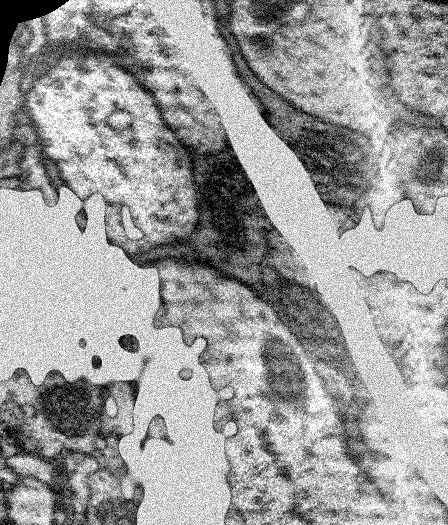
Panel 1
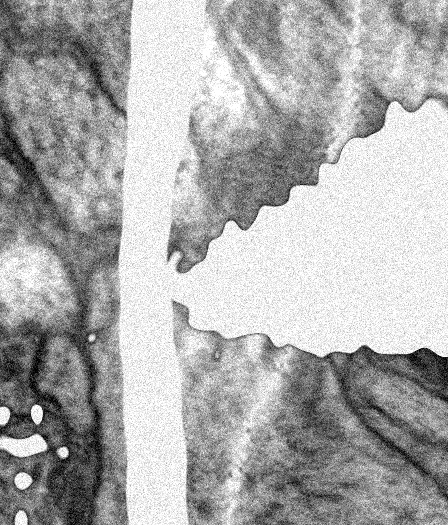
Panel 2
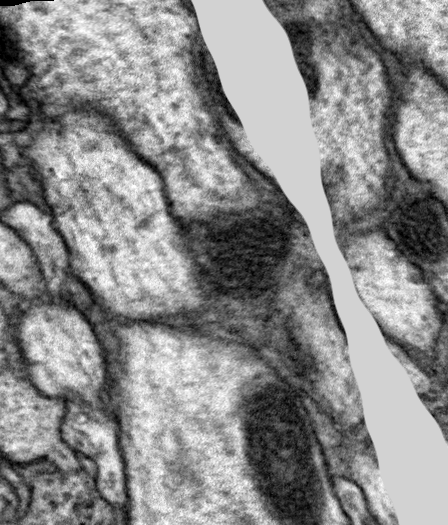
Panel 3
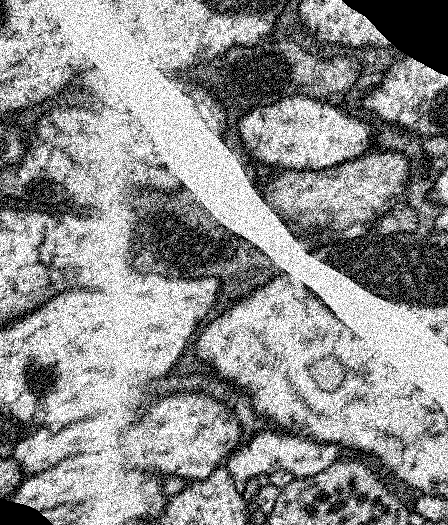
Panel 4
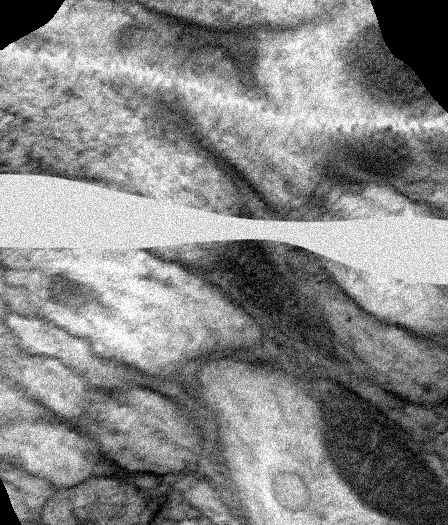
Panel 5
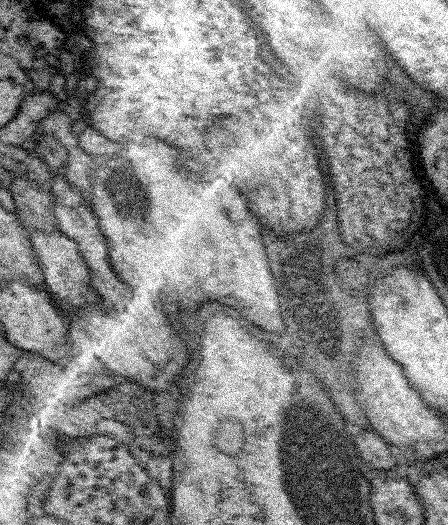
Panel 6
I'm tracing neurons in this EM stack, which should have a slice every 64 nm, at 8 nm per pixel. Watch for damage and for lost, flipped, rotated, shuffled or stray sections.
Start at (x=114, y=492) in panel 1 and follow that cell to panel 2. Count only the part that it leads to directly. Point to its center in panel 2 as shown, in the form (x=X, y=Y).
(x=71, y=507)

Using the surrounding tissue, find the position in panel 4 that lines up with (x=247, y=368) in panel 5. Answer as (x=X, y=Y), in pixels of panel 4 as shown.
(x=245, y=309)

